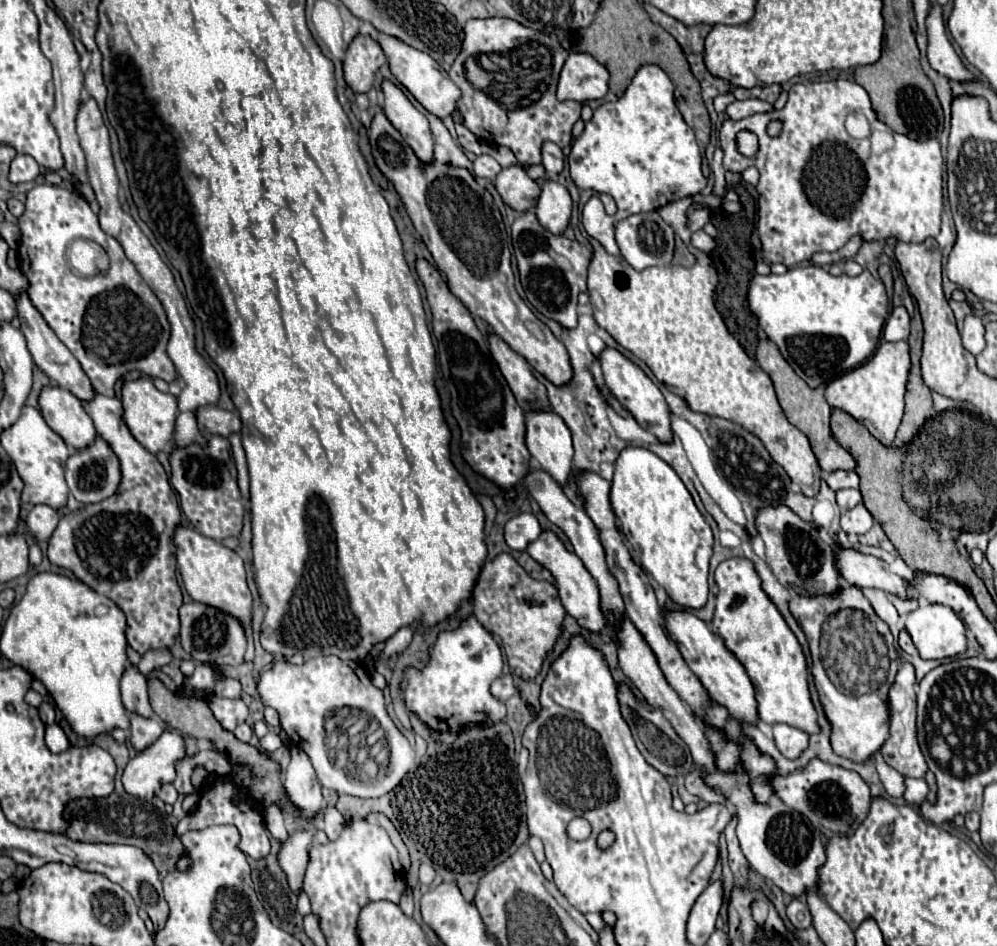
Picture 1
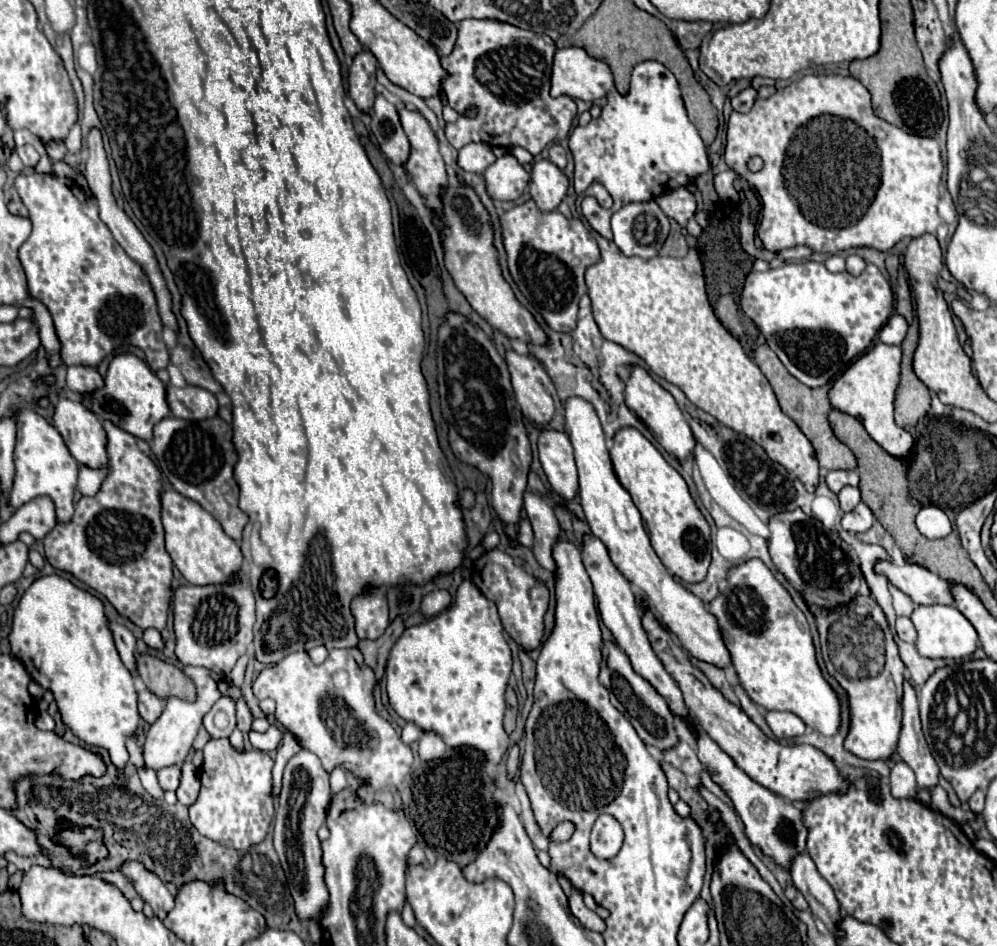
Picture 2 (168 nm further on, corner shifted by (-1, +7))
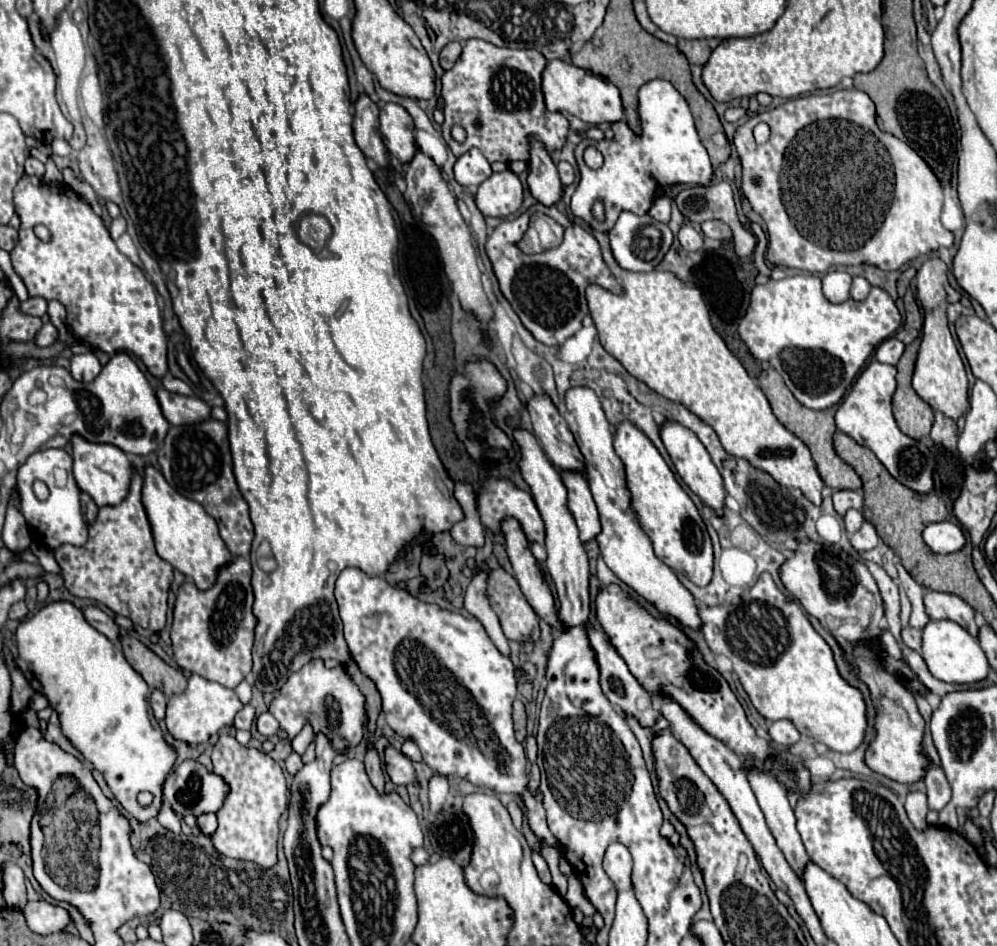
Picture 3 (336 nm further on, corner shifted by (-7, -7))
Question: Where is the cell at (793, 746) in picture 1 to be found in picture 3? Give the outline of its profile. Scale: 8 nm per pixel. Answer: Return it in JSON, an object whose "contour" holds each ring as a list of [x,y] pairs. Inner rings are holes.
{"contour":[[[790,720],[772,722],[768,726],[768,734],[776,744],[780,744],[784,748],[788,748],[788,746],[792,746],[792,744],[796,744],[800,740],[800,732],[794,728],[794,724]]]}

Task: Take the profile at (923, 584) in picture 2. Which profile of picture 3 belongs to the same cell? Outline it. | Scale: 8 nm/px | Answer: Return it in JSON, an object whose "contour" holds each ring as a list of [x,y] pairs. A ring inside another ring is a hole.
{"contour":[[[924,588],[924,608],[926,614],[934,620],[952,620],[960,624],[964,630],[968,630],[972,636],[978,634],[978,624],[972,606],[966,604],[956,594]]]}

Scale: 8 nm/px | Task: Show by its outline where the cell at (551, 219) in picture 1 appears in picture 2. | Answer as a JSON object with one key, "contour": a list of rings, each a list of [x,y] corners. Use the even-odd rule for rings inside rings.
{"contour":[[[536,160],[532,164],[530,176],[532,182],[528,184],[528,192],[532,200],[538,204],[542,212],[554,210],[566,196],[568,178],[550,160]]]}

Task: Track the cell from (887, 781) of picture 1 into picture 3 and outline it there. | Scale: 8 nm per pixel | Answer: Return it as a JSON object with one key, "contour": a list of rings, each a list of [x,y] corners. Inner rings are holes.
{"contour":[[[910,790],[908,796],[906,796],[906,802],[904,802],[904,808],[906,808],[906,814],[908,814],[910,822],[912,822],[918,830],[924,830],[924,828],[928,826],[928,822],[926,822],[928,806],[926,806],[926,794],[924,794],[924,792]]]}

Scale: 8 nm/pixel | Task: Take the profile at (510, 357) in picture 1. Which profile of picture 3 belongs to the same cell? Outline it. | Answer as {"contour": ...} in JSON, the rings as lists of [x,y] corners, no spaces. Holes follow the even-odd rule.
{"contour":[[[534,394],[526,410],[530,412],[534,436],[540,440],[546,456],[552,460],[556,468],[562,470],[580,470],[584,472],[584,458],[574,442],[572,432],[564,416],[554,406],[548,394]]]}

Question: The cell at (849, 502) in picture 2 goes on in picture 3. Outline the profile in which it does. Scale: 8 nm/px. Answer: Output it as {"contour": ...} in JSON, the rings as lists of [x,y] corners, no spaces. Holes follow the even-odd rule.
{"contour":[[[848,510],[846,514],[844,514],[844,526],[846,526],[846,532],[848,534],[854,534],[860,526],[862,526],[862,522],[864,522],[864,516],[862,516],[862,512],[860,510]]]}

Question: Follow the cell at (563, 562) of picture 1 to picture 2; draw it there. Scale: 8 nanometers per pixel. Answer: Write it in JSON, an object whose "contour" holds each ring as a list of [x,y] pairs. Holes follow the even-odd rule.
{"contour":[[[532,492],[524,494],[524,508],[526,508],[528,520],[534,528],[534,554],[542,568],[554,572],[556,564],[550,558],[550,552],[552,552],[552,544],[558,540],[558,536],[562,532],[560,524],[556,520],[552,508],[546,504],[546,500]]]}

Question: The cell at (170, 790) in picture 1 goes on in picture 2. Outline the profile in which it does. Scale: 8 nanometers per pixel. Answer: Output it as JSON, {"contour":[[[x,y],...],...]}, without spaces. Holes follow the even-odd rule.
{"contour":[[[168,766],[158,770],[158,782],[164,790],[176,790],[180,786],[180,766]]]}

